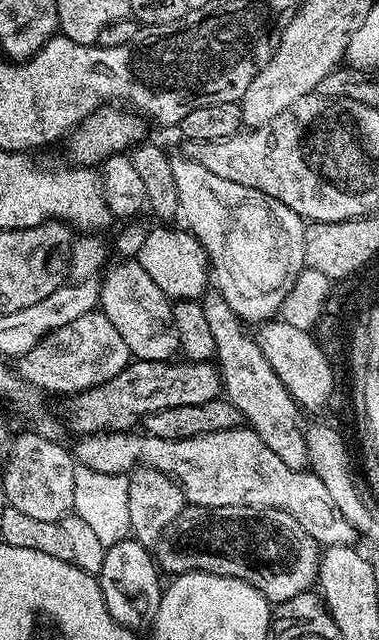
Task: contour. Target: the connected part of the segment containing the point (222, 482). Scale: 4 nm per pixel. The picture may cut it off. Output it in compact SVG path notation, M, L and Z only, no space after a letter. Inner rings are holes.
M246 425L177 441L153 437L146 433L109 431L105 435L84 435L76 443L79 444L73 447L73 455L82 466L110 475L127 475L140 465L152 467L154 471L169 475L178 483L183 491L183 498L188 504L197 507L241 505L242 507L281 509L289 512L301 525L301 529L305 529L305 533L309 533L309 537L313 537L320 545L343 545L343 537L347 535L347 529L345 533L337 533L339 531L335 529L337 513L332 505L323 505L323 501L328 499L325 485L321 485L315 472L285 465L285 461L281 461L281 457L277 457L277 453L273 453L273 449L269 449L269 445L265 445L261 437L257 437L257 433Z

